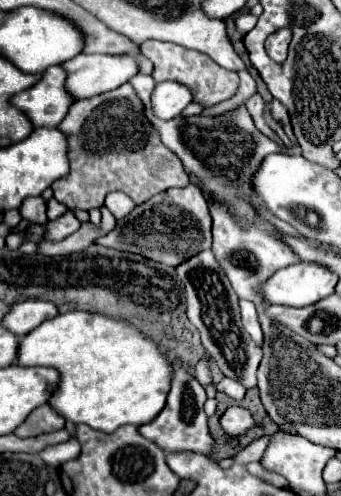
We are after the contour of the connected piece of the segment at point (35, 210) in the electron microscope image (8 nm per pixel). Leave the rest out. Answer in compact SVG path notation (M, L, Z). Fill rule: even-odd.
M34 196L24 200L24 204L20 206L20 214L22 218L34 222L34 224L46 224L46 200L42 196Z

